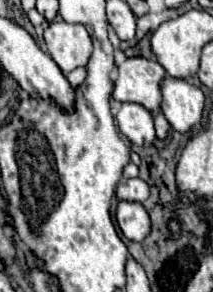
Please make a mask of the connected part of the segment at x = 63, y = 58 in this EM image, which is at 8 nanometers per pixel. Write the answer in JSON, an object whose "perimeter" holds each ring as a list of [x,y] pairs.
{"perimeter":[[[63,20],[49,24],[45,30],[45,44],[49,56],[55,60],[63,74],[85,66],[89,52],[93,50],[87,30],[81,24],[67,24]]]}

